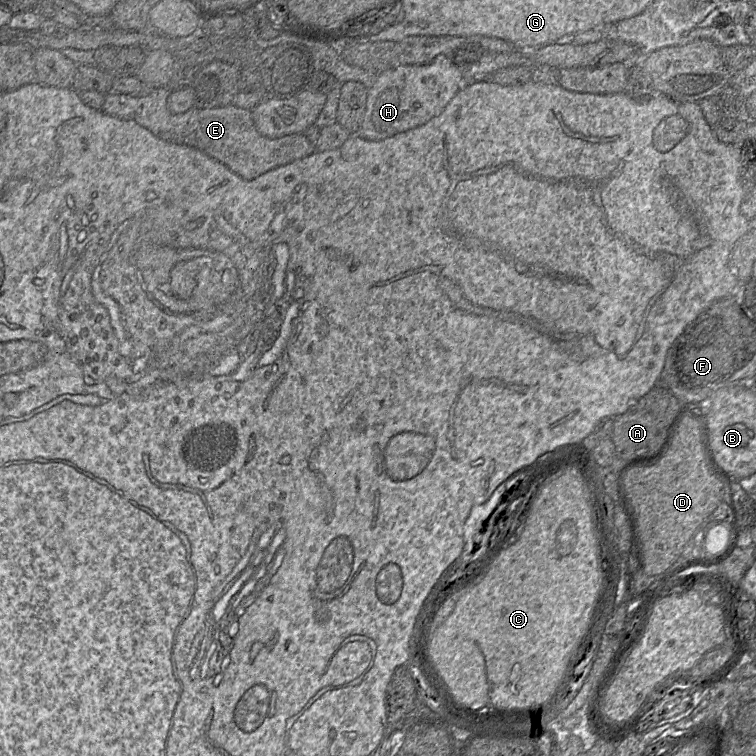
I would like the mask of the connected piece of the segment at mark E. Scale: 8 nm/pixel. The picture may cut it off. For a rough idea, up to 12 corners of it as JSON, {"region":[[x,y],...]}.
{"region":[[168,87],[109,92],[101,111],[197,148],[246,180],[316,151],[303,133],[275,139],[251,110],[174,114]]}

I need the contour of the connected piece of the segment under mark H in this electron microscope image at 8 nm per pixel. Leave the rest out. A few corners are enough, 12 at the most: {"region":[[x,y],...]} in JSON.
{"region":[[451,55],[388,69],[357,134],[378,141],[440,115],[462,86]]}

